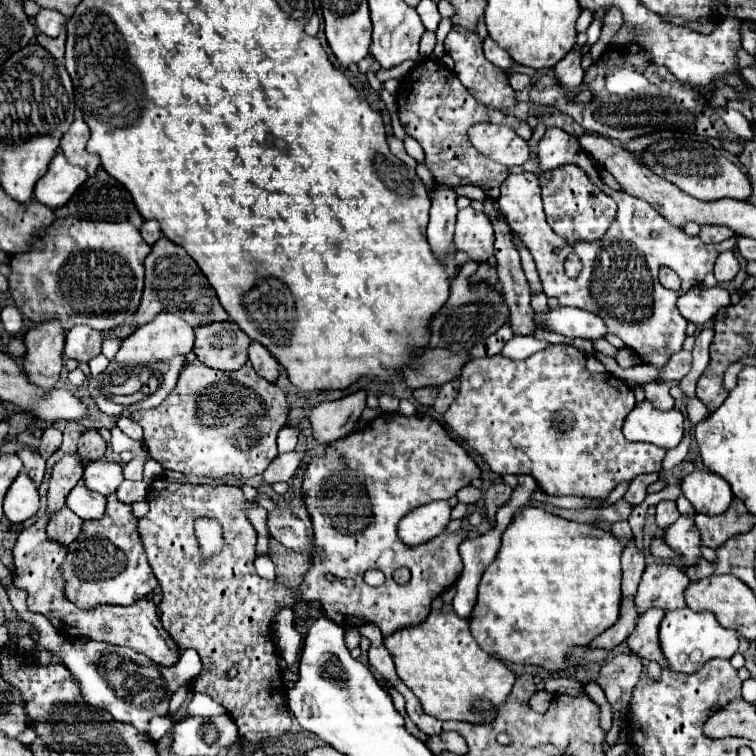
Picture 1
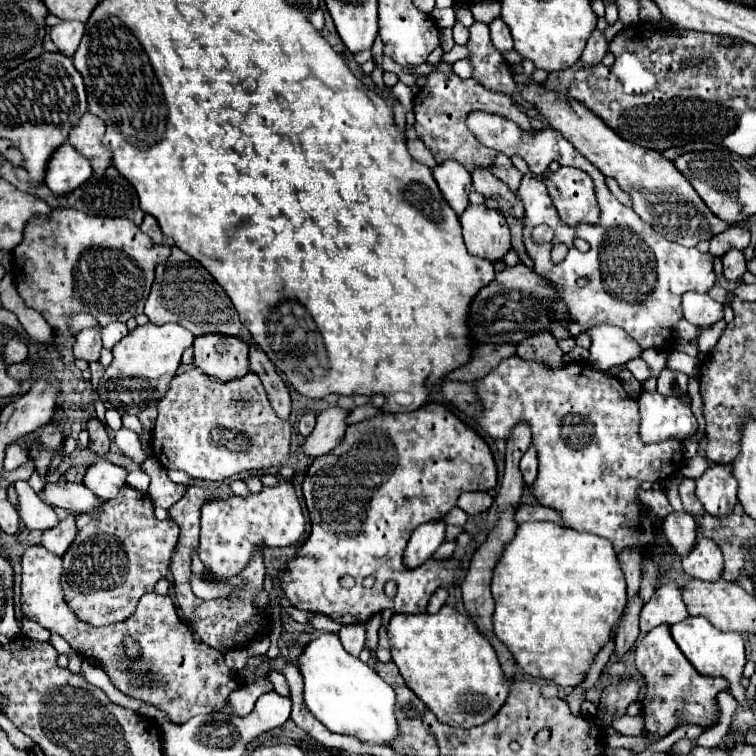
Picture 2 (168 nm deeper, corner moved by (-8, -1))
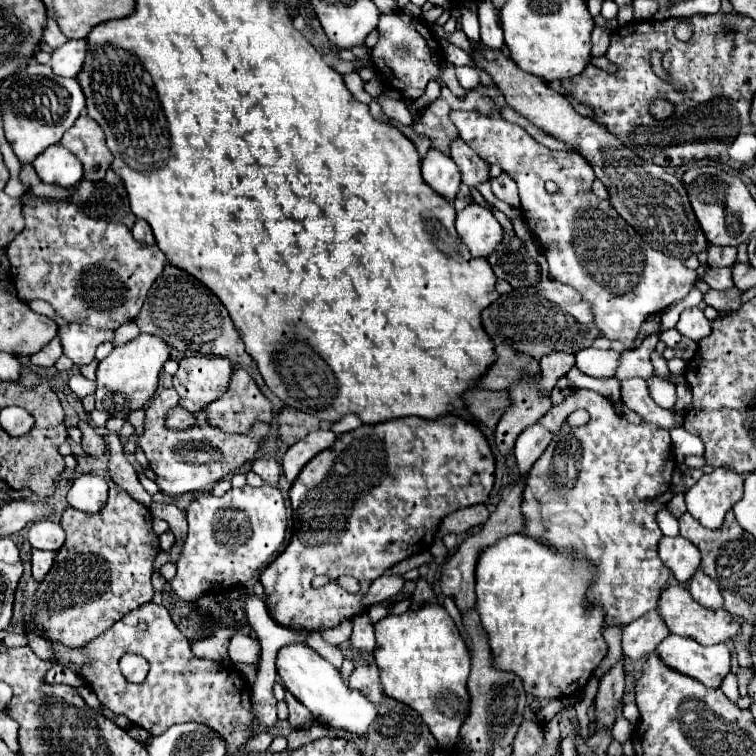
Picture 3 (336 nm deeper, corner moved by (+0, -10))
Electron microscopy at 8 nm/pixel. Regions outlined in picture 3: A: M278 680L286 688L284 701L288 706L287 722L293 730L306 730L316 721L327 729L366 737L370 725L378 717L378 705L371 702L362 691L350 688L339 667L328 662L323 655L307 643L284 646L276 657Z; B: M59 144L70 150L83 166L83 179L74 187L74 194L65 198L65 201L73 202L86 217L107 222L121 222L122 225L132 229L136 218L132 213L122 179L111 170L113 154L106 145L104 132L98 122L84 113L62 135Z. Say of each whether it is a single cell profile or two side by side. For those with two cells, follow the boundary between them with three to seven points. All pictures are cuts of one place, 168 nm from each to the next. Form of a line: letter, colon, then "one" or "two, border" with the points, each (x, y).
A: two, border (286, 691), (288, 690), (315, 720)
B: two, border (110, 169), (99, 180), (83, 179)

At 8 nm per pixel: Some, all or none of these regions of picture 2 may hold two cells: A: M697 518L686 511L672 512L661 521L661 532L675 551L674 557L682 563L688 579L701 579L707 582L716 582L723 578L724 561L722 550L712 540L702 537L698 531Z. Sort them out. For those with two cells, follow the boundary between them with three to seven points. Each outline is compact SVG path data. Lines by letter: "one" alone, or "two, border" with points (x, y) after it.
A: two, border (698, 531), (693, 548), (679, 559)

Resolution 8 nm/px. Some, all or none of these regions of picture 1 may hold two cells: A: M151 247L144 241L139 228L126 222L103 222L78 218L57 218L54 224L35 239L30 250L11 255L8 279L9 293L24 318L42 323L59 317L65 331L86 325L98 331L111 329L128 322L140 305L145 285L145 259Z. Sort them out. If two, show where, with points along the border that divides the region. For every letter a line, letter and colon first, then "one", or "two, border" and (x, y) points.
A: one

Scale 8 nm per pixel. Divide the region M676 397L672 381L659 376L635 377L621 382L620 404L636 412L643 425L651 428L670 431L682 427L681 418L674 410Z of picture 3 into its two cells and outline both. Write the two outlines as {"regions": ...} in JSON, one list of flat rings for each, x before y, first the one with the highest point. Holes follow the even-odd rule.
{"regions":[[[653,375,651,378,646,378,646,383,649,395,654,403,662,408,674,409,677,396,672,381,663,380,663,378]],[[635,377,622,381,620,404,636,412,643,425,649,425,651,428,670,431,682,427,681,418,674,409,662,408,654,403,647,389,646,379]]]}

